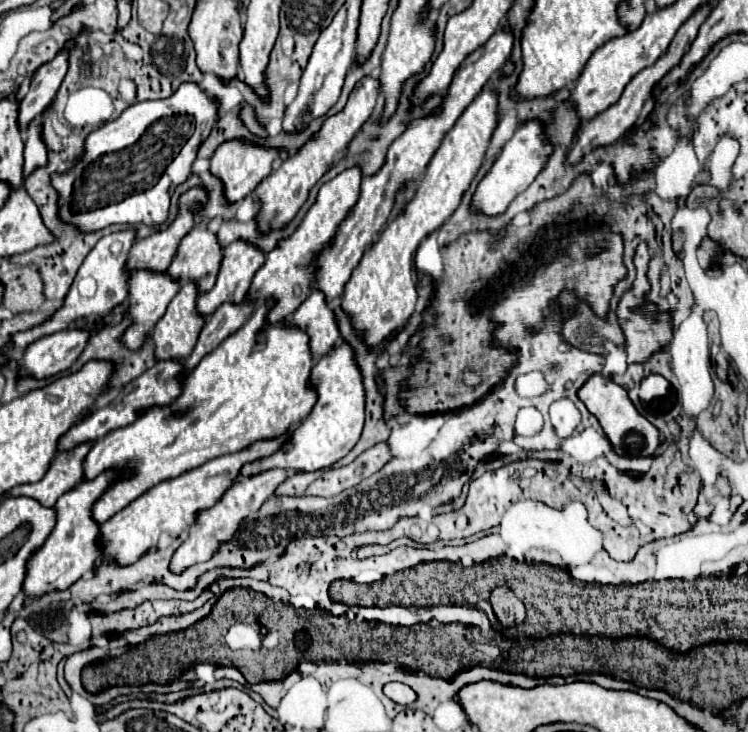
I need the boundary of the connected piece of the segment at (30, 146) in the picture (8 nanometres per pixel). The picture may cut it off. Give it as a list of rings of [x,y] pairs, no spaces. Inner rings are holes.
[[[41,119],[33,121],[25,133],[27,133],[27,143],[25,143],[25,169],[23,169],[23,173],[29,175],[35,167],[43,167],[47,163],[47,151],[41,141]]]

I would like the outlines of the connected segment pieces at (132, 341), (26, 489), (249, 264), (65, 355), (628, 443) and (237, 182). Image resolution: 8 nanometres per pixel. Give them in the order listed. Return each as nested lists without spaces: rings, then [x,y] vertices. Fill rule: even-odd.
[[[137,271],[135,275],[129,277],[129,297],[127,297],[127,315],[131,319],[131,325],[125,329],[125,333],[121,335],[121,343],[127,349],[137,351],[145,339],[149,337],[149,333],[153,331],[157,319],[161,319],[161,315],[165,315],[165,309],[169,305],[169,301],[175,297],[175,293],[179,291],[179,283],[175,283],[167,273],[151,273],[151,271]]]
[[[83,443],[71,451],[57,453],[53,463],[49,465],[49,471],[43,475],[39,483],[15,487],[13,491],[9,491],[7,497],[25,495],[37,499],[43,507],[53,507],[65,491],[71,491],[75,485],[83,481],[83,459],[91,445],[93,443]]]
[[[235,241],[223,251],[221,271],[215,287],[197,299],[197,311],[209,317],[223,303],[241,303],[249,291],[249,283],[257,267],[265,263],[261,251],[245,241]]]
[[[71,327],[33,341],[21,357],[21,369],[17,375],[49,379],[61,371],[67,371],[83,351],[87,339],[87,331]]]
[[[593,375],[589,381],[579,389],[579,399],[587,405],[587,409],[599,419],[603,431],[607,433],[611,445],[621,457],[637,459],[637,457],[653,457],[657,449],[661,447],[661,433],[653,423],[649,423],[631,403],[627,391],[613,383],[611,379],[605,379],[603,375]]]
[[[227,141],[213,153],[209,171],[223,183],[225,203],[233,205],[235,201],[241,201],[243,197],[247,197],[271,173],[277,157],[279,157],[277,149],[263,149],[241,141]]]

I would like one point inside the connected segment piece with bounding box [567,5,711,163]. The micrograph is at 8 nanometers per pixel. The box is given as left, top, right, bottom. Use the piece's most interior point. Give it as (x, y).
(606, 127)

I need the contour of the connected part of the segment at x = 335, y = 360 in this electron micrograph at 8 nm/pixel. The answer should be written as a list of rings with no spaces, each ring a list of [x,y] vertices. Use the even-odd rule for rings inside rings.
[[[341,343],[339,347],[333,347],[331,353],[321,357],[311,369],[309,387],[317,391],[317,403],[313,411],[307,415],[305,423],[297,425],[291,431],[289,439],[271,457],[247,463],[239,473],[241,477],[249,477],[259,469],[277,469],[277,467],[295,473],[319,471],[331,467],[353,449],[363,431],[363,409],[365,409],[365,391],[359,367],[353,357],[353,349],[347,343]]]

